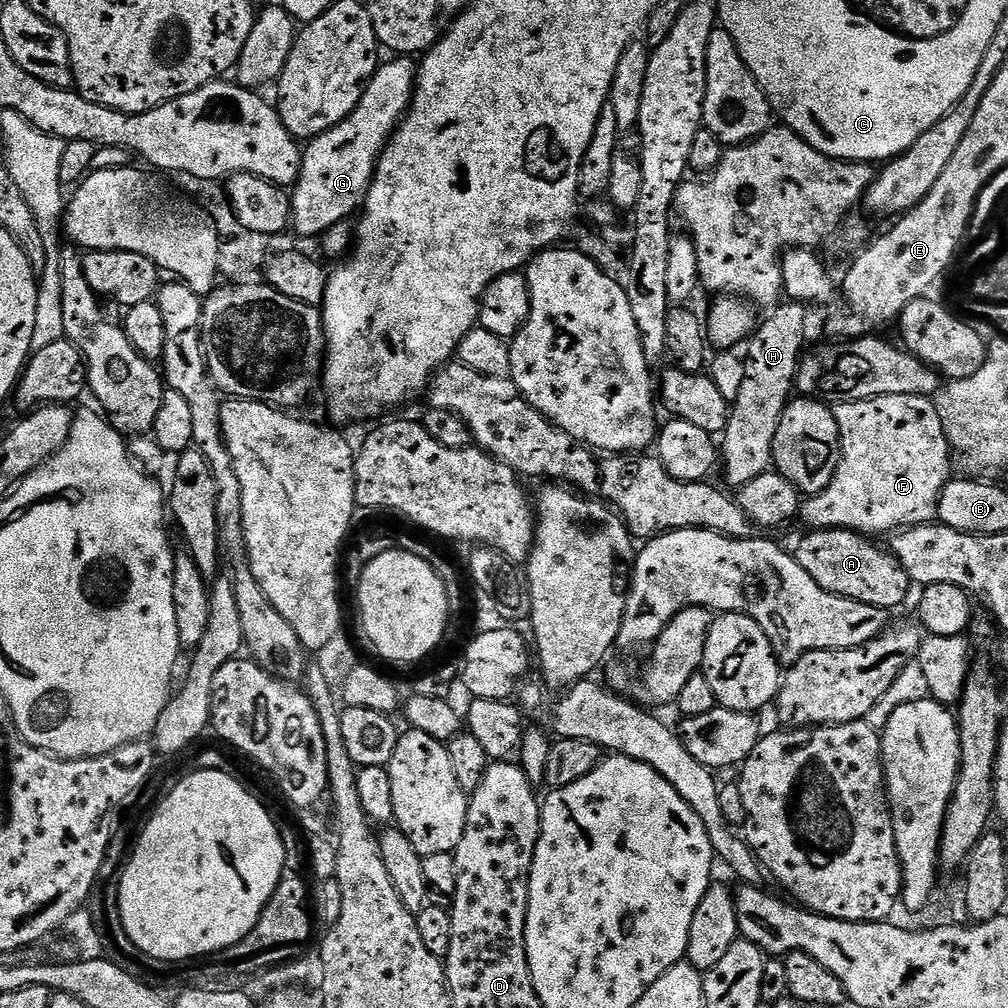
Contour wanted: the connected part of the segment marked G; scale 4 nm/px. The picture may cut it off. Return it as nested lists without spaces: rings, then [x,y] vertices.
[[[392,58],[389,64],[381,63],[354,111],[329,132],[307,141],[300,178],[290,192],[290,224],[298,235],[323,237],[335,224],[345,223],[348,215],[363,205],[380,153],[412,105],[417,71],[417,61],[412,58]]]

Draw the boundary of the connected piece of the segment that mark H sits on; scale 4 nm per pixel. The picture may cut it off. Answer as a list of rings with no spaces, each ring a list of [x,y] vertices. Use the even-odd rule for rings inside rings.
[[[784,302],[771,313],[768,321],[761,323],[747,341],[748,356],[744,360],[746,378],[742,380],[742,391],[736,400],[731,401],[728,414],[728,425],[722,433],[722,468],[728,479],[727,487],[732,490],[745,488],[754,478],[769,471],[773,467],[772,451],[774,450],[774,434],[778,434],[778,422],[782,422],[782,414],[793,399],[796,387],[796,371],[800,369],[801,359],[806,351],[804,335],[808,332],[808,312],[805,305],[795,302]]]

